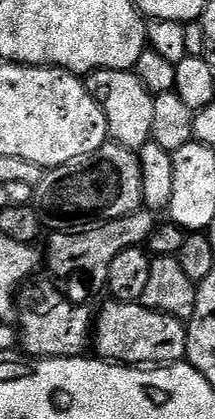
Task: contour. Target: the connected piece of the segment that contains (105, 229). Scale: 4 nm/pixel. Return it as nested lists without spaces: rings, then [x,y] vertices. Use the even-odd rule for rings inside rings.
[[[147,210],[134,214],[126,214],[126,218],[111,220],[105,224],[95,225],[87,230],[73,230],[71,232],[54,232],[47,238],[48,256],[46,252],[46,268],[56,276],[88,275],[88,284],[92,288],[103,289],[108,282],[110,262],[114,257],[122,254],[122,250],[147,245],[150,234],[156,228],[157,217]]]

